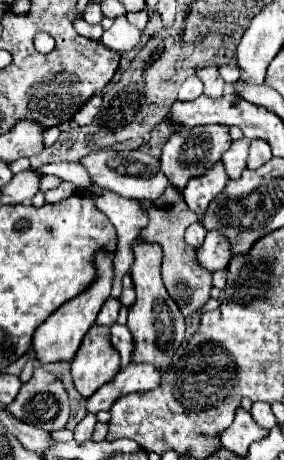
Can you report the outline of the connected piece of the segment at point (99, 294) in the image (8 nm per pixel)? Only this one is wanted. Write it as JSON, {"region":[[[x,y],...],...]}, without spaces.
{"region":[[[99,250],[93,260],[95,266],[95,280],[85,288],[79,296],[67,300],[57,308],[37,330],[33,336],[33,352],[41,362],[61,362],[61,360],[71,360],[85,336],[85,332],[93,326],[97,312],[101,310],[101,304],[111,296],[111,284],[115,276],[115,266],[113,266],[113,256],[107,250]]]}

